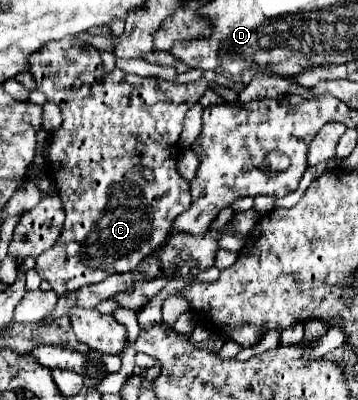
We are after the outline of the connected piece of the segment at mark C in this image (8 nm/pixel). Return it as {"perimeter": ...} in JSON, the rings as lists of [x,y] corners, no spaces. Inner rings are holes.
{"perimeter":[[[65,37],[65,39],[59,39],[59,41],[49,43],[49,47],[45,47],[45,51],[39,51],[37,55],[33,55],[33,59],[29,59],[29,67],[31,67],[29,71],[33,73],[33,77],[37,81],[37,87],[45,93],[45,97],[49,101],[57,103],[61,107],[61,113],[63,113],[63,125],[61,125],[61,129],[51,135],[49,159],[51,157],[59,157],[61,159],[61,165],[55,165],[53,163],[53,181],[57,185],[57,191],[59,191],[61,201],[65,203],[65,215],[67,215],[67,219],[65,219],[65,227],[61,231],[61,239],[57,239],[57,243],[49,251],[45,251],[45,253],[41,253],[37,257],[35,269],[41,275],[41,279],[45,279],[45,281],[51,283],[51,287],[53,287],[53,291],[57,295],[65,295],[65,293],[71,293],[71,291],[79,291],[85,285],[99,283],[99,281],[103,281],[109,275],[133,271],[133,267],[137,267],[141,263],[141,259],[145,259],[145,255],[153,253],[165,241],[165,235],[167,235],[173,219],[191,207],[193,201],[191,201],[191,193],[189,193],[189,183],[177,173],[177,155],[179,155],[177,141],[179,141],[179,135],[183,131],[185,113],[189,111],[189,107],[193,107],[195,103],[199,103],[199,99],[203,97],[203,93],[207,91],[209,85],[207,85],[205,79],[199,79],[197,83],[187,83],[187,85],[173,85],[171,81],[163,81],[163,79],[157,81],[157,79],[149,79],[149,77],[127,75],[121,69],[113,69],[111,73],[107,73],[103,69],[99,51],[95,47],[91,47],[91,45],[87,45],[87,43],[81,43],[75,37]],[[145,167],[155,173],[155,179],[153,181],[145,181],[143,179],[141,169],[145,169]]]}

